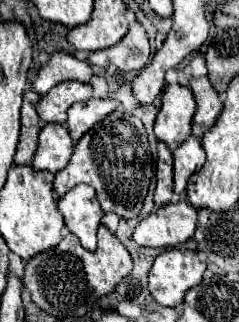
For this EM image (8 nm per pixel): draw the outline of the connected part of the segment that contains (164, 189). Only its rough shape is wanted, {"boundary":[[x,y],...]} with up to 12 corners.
{"boundary":[[158,143],[154,203],[172,197],[172,153]]}

